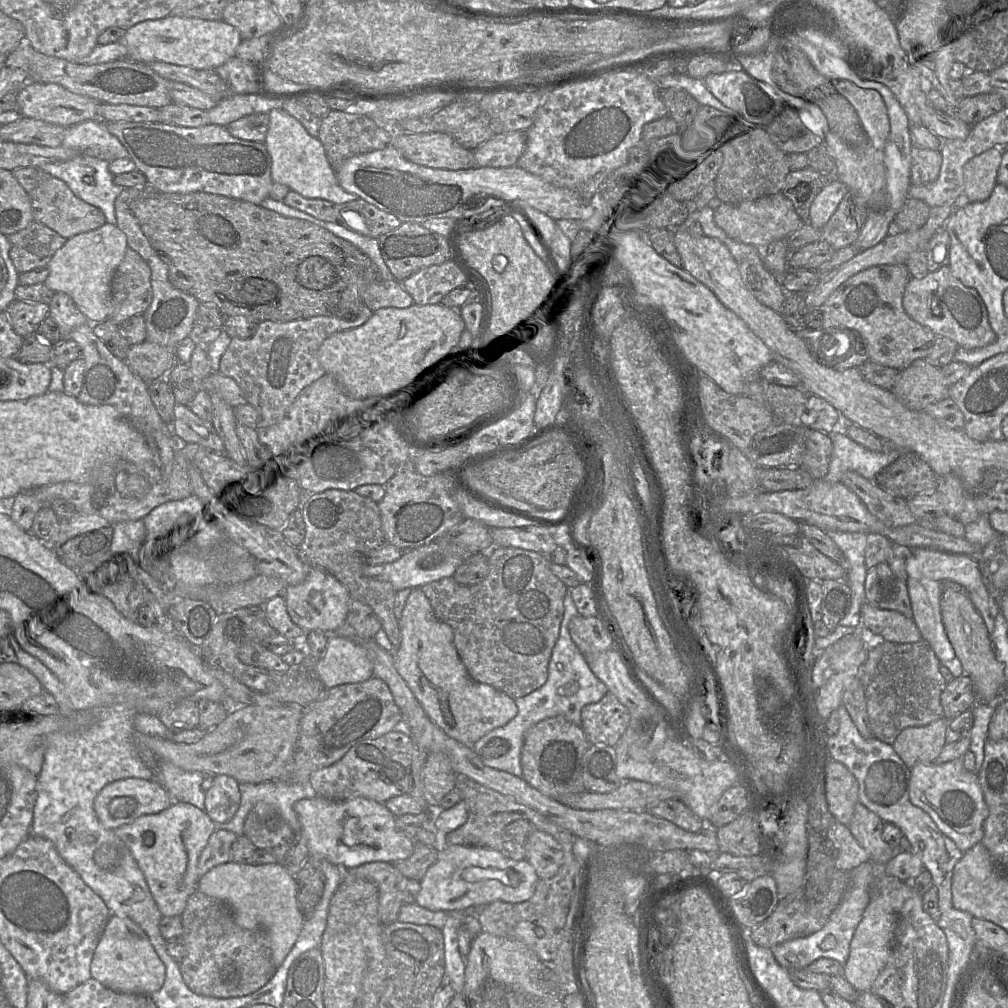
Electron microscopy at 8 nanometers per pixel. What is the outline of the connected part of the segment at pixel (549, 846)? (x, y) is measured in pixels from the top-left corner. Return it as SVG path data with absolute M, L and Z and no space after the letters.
M533 831L525 843L525 859L533 866L539 879L554 877L562 862L563 849L549 834Z

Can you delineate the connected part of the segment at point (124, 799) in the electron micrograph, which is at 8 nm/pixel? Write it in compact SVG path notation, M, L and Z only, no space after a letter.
M127 778L104 786L94 800L94 811L101 824L115 830L146 814L157 814L174 803L169 792L157 781Z

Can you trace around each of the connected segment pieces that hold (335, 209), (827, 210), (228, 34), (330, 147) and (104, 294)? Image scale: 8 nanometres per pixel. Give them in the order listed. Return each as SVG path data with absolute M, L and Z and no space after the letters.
M290 190L282 202L316 219L341 225L372 238L378 238L396 229L402 223L395 215L359 197L349 202L336 204L323 199L305 198Z
M839 180L831 181L812 202L807 222L817 229L822 229L849 193L848 188Z
M168 15L137 23L128 28L119 41L127 48L126 59L146 64L161 61L195 69L215 70L235 56L242 38L238 29L223 19L206 20Z
M329 110L321 118L318 139L322 143L328 161L332 168L339 169L342 163L355 155L379 150L389 145L392 137L392 128L374 121L358 110Z
M108 222L97 229L77 234L67 239L53 254L46 266L49 273L43 283L53 292L69 295L88 322L102 322L110 314L112 278L127 247L124 232Z

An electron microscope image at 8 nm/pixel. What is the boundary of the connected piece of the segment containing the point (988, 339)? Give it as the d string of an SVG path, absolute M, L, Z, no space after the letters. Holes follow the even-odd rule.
M948 266L929 272L923 278L911 277L905 288L903 308L912 319L929 328L937 337L947 337L965 350L985 347L997 338L989 324L987 308L979 293L963 285L953 276ZM934 297L938 299L938 306L941 308L940 316L935 316L931 310Z

